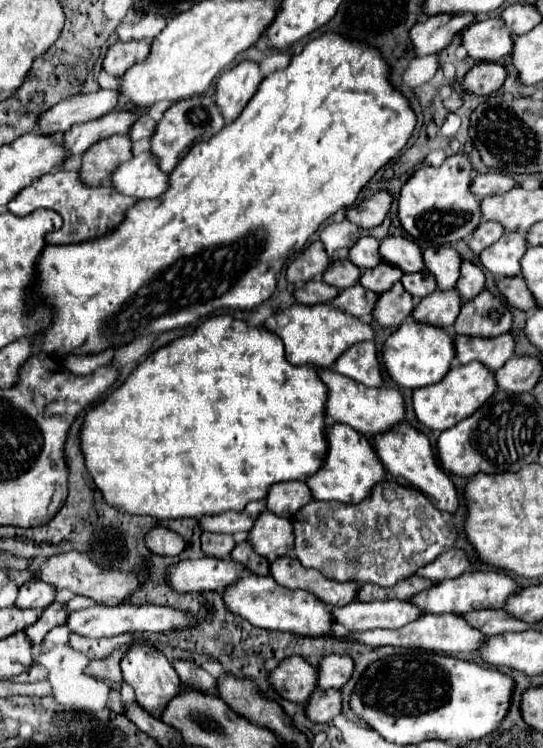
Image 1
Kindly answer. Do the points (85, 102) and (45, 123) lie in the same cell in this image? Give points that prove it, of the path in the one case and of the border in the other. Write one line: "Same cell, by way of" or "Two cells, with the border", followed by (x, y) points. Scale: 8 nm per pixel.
Same cell, by way of (65, 110)

